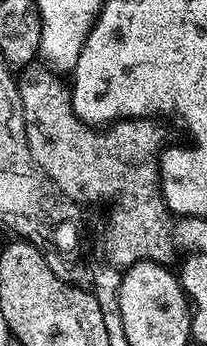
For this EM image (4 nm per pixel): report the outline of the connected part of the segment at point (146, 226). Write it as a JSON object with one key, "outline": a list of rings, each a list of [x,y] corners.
{"outline":[[[31,64],[21,71],[18,91],[22,97],[22,111],[26,121],[26,139],[34,157],[34,163],[42,167],[63,192],[75,202],[110,202],[110,258],[115,267],[125,268],[139,260],[169,263],[174,254],[174,242],[170,239],[172,215],[162,199],[162,183],[158,176],[158,160],[162,138],[155,123],[145,119],[117,122],[113,128],[99,132],[74,114],[70,92],[65,82],[53,70],[42,64]]]}

